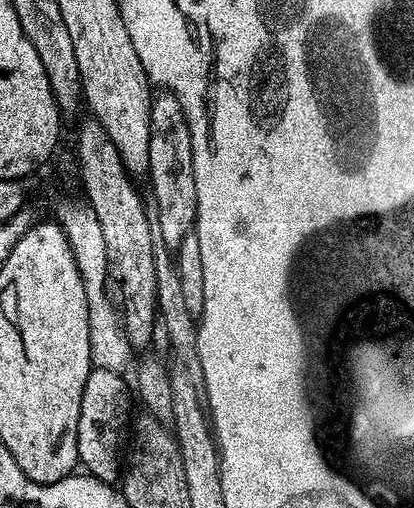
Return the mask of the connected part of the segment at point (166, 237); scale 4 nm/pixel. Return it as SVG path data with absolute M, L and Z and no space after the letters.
M160 93L153 98L150 113L150 161L146 175L147 178L152 178L152 187L156 190L152 195L153 201L156 202L154 227L158 232L159 242L169 249L176 249L183 238L193 230L198 205L198 193L194 189L196 157L184 114L184 110L171 93Z

